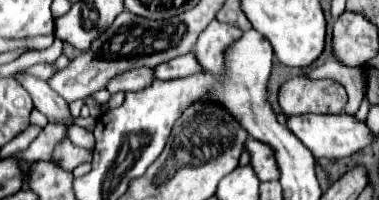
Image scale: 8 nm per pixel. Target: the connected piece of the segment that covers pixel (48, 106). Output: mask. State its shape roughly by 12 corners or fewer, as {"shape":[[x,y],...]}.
{"shape":[[16,76],[48,122],[74,124],[64,98],[34,76]]}

